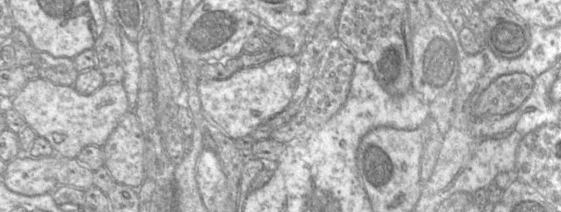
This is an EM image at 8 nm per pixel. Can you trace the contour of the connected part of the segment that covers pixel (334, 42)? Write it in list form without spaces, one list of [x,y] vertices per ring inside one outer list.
[[[333,36],[323,50],[309,92],[299,112],[285,125],[273,129],[271,139],[286,144],[308,130],[321,128],[346,102],[356,61],[354,55],[346,48],[341,40]]]

